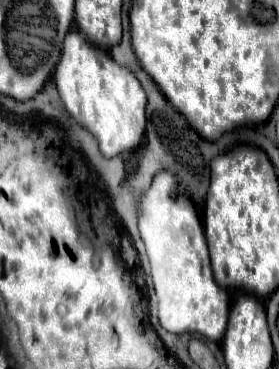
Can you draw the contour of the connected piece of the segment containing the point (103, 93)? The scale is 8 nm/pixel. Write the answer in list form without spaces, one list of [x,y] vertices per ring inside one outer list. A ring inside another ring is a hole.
[[[70,31],[64,39],[54,83],[66,111],[94,135],[104,157],[110,159],[140,145],[146,125],[146,95],[140,81],[128,69],[120,69],[106,51],[88,45],[80,31]]]

